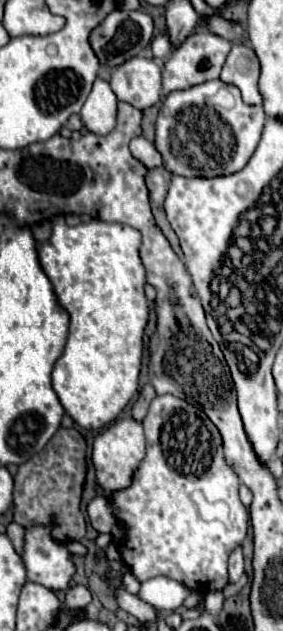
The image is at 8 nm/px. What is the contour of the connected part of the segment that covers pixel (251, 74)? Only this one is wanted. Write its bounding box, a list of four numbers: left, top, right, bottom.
[220,44,264,104]

